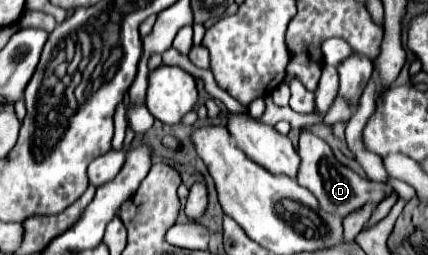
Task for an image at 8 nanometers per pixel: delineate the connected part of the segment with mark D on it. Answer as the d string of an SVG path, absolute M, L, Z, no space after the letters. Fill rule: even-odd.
M307 131L301 133L297 155L301 159L299 171L297 171L297 183L301 187L309 189L317 197L321 209L325 209L327 213L337 215L339 219L345 219L347 215L351 215L353 211L361 209L367 203L381 203L383 199L387 199L393 193L393 189L389 185L363 179L357 173L353 173L349 167L341 165L335 159L331 147L313 133L307 133Z

